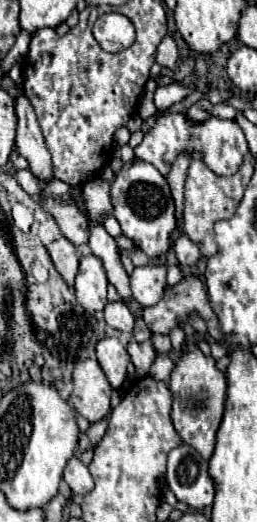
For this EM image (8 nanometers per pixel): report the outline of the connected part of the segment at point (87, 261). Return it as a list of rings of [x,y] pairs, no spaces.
[[[81,255],[81,265],[75,281],[75,295],[85,311],[99,311],[107,305],[107,275],[103,271],[103,263],[95,259],[95,255]]]

